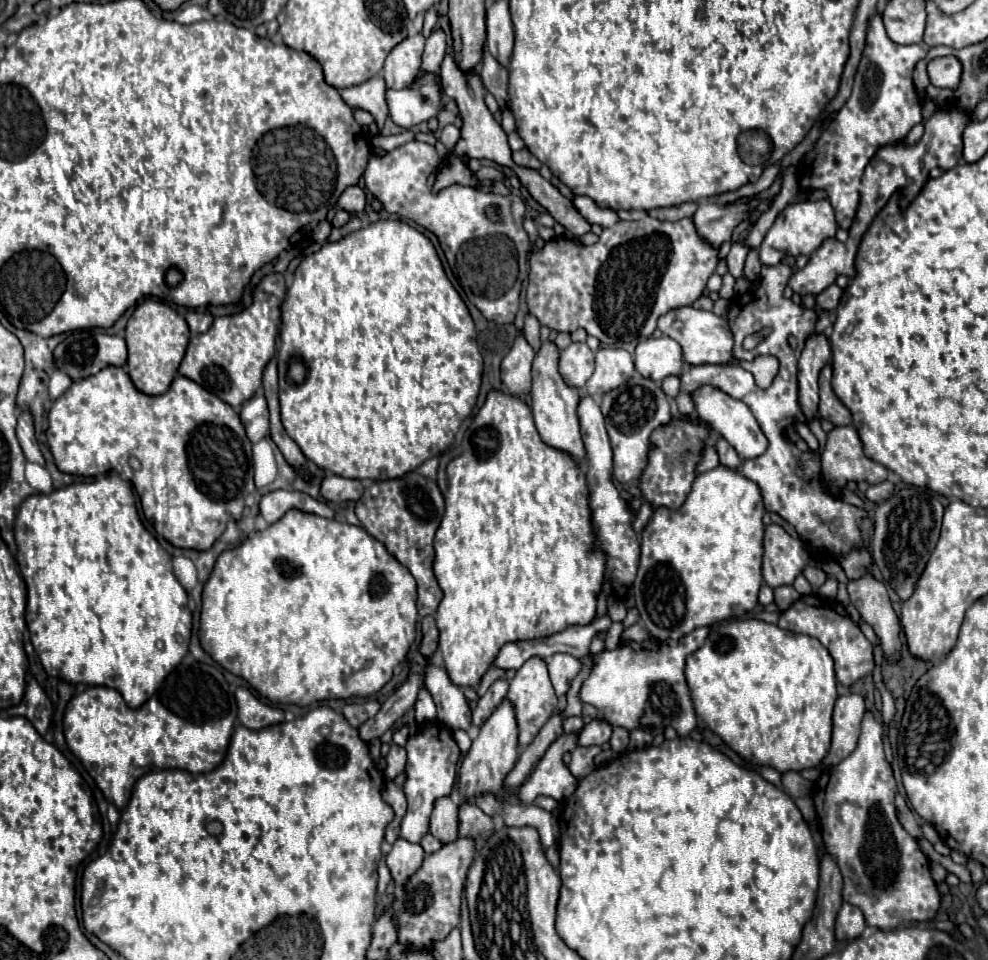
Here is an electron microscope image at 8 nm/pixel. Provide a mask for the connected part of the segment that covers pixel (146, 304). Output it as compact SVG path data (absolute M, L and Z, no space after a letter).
M145 299L137 305L131 319L127 321L125 341L129 349L127 373L133 385L145 395L163 395L169 389L173 377L177 375L189 343L189 327L185 319L179 317L171 307L155 299Z

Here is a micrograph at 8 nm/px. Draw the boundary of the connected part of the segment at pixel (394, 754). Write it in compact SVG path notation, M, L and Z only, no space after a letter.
M391 745L391 749L389 749L389 753L387 753L385 759L387 759L387 769L385 769L385 775L387 775L387 777L395 779L397 775L403 773L403 769L405 769L405 761L407 761L407 757L405 757L405 749L403 749L403 747Z

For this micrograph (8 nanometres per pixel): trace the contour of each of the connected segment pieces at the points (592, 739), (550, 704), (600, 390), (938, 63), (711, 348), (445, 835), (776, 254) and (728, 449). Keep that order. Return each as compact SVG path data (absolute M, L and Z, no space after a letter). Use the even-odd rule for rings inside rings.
M593 719L589 725L585 725L585 729L579 735L579 745L603 745L611 739L613 727L605 721L597 721Z
M533 657L525 661L525 665L517 671L515 679L509 683L507 701L513 705L517 727L519 727L519 749L533 743L539 729L545 725L545 721L557 711L557 695L553 691L553 685L547 675L547 665L541 657Z
M599 349L595 355L595 371L585 389L589 395L605 395L625 383L633 371L633 357L625 349Z
M937 57L927 63L927 73L935 87L947 87L955 91L961 77L961 63L957 63L953 57Z
M681 307L681 309L669 311L667 315L659 319L659 329L663 331L663 335L669 335L681 345L687 363L699 365L699 363L731 363L733 361L733 355L731 355L733 333L727 321L723 317L717 317L711 311L699 311L693 307ZM677 321L681 323L681 327L675 327Z
M439 799L437 801L437 807L433 809L433 815L431 815L431 835L437 837L441 843L453 843L457 841L457 811L459 807L449 799Z
M827 199L789 205L777 215L773 227L767 231L767 235L759 247L759 259L763 265L773 267L773 265L783 263L787 255L791 255L791 257L807 255L809 257L815 249L819 249L823 245L823 241L835 237L835 231L837 231L837 221L835 221L833 207L829 205Z
M719 437L719 441L717 441L717 451L719 451L719 459L721 459L721 465L723 465L723 467L739 469L741 457L737 455L737 451L735 451L723 437Z

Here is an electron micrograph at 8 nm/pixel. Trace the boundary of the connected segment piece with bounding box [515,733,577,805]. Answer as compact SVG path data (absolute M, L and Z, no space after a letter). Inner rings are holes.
M561 735L543 755L543 759L537 763L533 773L527 777L527 781L517 787L515 797L529 805L540 795L552 796L561 802L573 795L577 789L577 779L571 775L571 771L563 765L563 753L573 751L577 747L577 735ZM567 793L567 797L565 797Z

